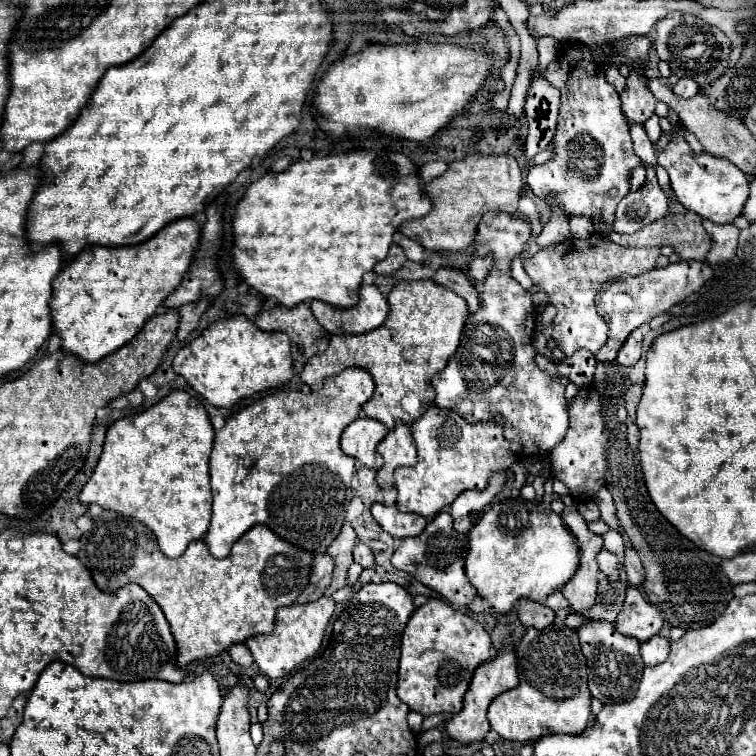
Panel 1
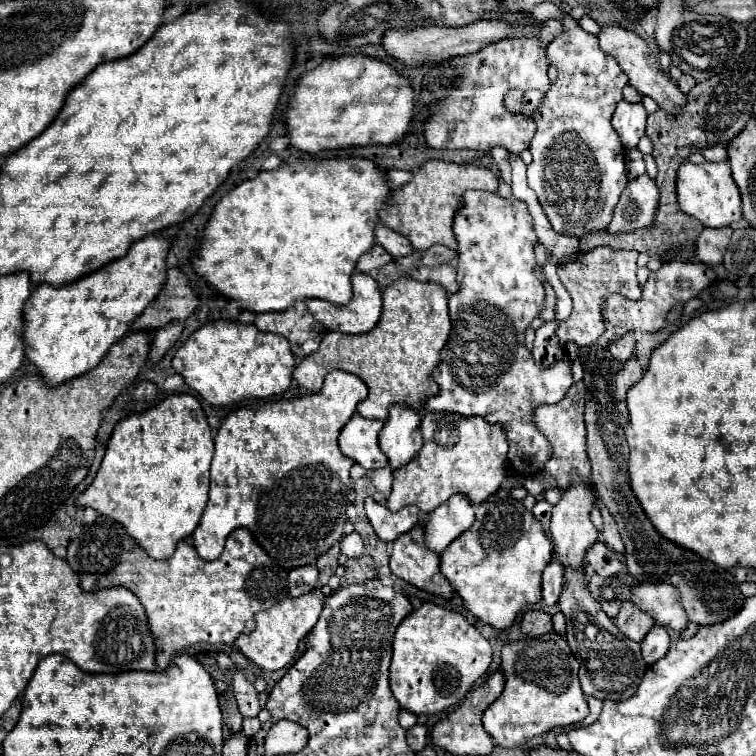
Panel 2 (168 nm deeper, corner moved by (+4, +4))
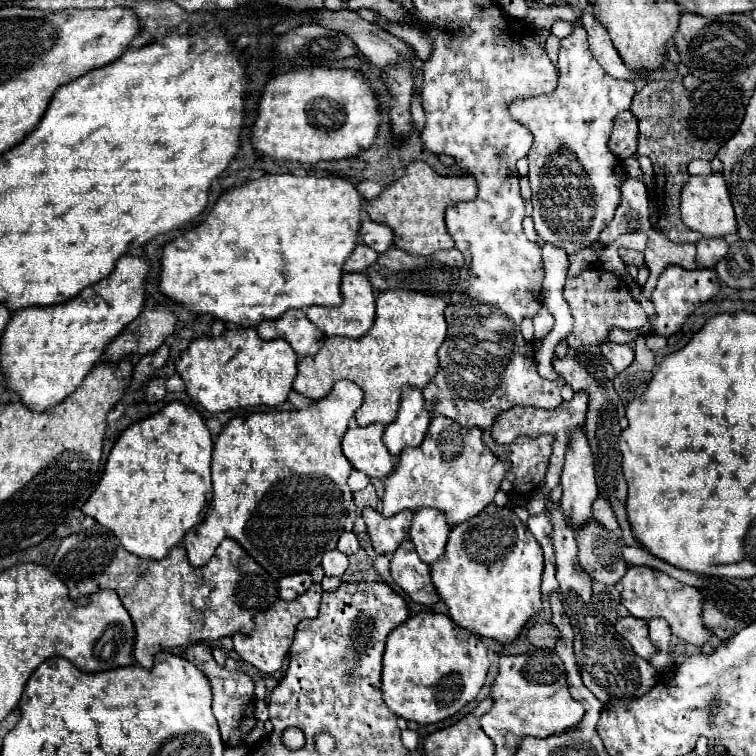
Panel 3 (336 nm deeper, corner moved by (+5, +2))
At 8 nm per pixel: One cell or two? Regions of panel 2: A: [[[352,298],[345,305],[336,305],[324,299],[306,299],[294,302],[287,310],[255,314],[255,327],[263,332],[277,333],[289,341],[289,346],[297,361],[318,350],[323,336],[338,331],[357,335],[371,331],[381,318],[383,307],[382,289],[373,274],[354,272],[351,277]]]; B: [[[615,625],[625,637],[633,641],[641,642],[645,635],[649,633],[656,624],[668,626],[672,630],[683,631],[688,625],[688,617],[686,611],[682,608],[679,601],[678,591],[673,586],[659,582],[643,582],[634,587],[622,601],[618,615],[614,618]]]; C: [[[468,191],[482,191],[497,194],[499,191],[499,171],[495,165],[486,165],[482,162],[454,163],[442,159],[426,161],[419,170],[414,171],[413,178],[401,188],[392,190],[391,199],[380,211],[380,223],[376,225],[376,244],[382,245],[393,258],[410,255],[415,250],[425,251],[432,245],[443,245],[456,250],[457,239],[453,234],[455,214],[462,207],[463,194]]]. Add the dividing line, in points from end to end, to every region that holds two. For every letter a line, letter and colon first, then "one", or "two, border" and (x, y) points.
A: two, border (304, 300), (306, 308), (322, 324), (327, 332)
B: two, border (630, 597), (634, 604), (648, 612), (656, 623)
C: two, border (380, 222), (400, 232), (416, 249)

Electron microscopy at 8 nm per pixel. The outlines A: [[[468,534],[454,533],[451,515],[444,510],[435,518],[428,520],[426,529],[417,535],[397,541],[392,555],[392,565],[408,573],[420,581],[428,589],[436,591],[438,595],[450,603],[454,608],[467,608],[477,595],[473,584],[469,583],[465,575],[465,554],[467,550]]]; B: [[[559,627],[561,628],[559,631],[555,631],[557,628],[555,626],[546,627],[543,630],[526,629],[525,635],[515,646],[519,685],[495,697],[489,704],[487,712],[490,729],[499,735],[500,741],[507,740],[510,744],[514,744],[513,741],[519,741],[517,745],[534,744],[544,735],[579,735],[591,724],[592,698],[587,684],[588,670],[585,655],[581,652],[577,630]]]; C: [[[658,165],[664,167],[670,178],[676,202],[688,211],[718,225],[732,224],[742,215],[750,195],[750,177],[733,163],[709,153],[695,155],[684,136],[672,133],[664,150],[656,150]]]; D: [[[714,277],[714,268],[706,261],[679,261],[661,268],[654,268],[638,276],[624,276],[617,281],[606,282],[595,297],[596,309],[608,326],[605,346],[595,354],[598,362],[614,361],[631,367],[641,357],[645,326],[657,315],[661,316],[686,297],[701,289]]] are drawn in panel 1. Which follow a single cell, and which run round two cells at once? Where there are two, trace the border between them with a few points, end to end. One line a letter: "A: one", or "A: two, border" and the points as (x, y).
A: one
B: one
C: one
D: two, border (644, 327), (635, 328), (626, 337), (616, 353), (616, 359)

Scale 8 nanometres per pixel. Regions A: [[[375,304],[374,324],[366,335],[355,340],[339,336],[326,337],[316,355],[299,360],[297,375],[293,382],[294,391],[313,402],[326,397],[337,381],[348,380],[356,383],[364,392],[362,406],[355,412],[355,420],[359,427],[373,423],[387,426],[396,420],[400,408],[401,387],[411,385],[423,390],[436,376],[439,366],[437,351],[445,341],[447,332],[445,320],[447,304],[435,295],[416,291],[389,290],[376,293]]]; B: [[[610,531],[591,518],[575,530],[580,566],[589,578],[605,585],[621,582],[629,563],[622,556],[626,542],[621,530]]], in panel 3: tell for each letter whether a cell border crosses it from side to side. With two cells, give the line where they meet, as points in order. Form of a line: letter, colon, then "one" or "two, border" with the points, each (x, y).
A: one
B: one

